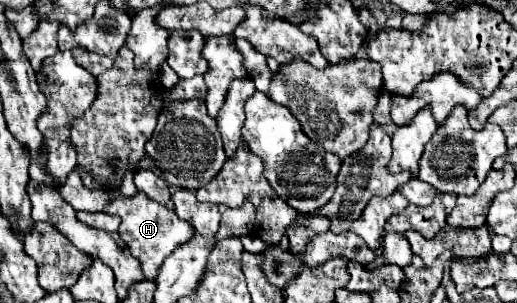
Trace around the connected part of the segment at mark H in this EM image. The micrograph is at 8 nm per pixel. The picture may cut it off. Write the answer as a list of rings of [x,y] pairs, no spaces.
[[[141,191],[133,197],[115,197],[113,201],[109,201],[109,205],[105,205],[103,213],[113,213],[113,215],[121,217],[119,235],[127,243],[133,257],[137,257],[141,261],[143,277],[149,281],[153,281],[157,277],[157,271],[159,271],[161,263],[165,261],[165,257],[177,245],[189,241],[195,233],[189,223],[175,217],[175,211],[171,211],[163,205],[157,205],[155,201],[149,201],[149,197],[145,197],[145,193],[141,193]]]

